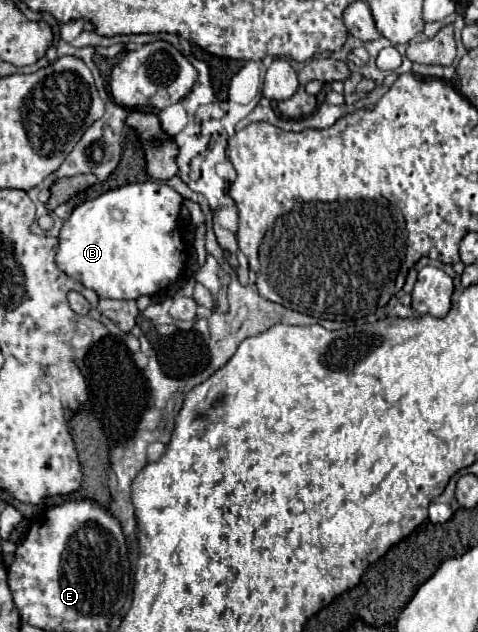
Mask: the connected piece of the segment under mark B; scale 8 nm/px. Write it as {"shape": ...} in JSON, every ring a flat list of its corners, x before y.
{"shape":[[142,182,104,192,72,210,60,230,56,266,94,290,98,298,136,300,170,286,184,268,184,250,174,236,182,198,166,184]]}

